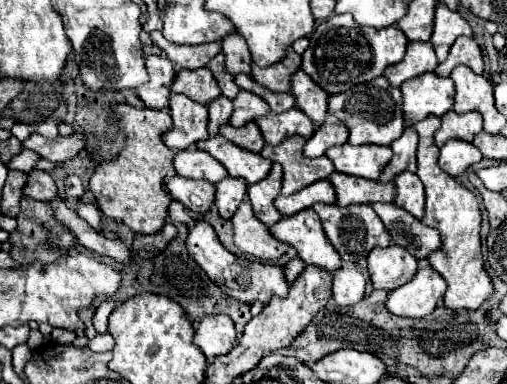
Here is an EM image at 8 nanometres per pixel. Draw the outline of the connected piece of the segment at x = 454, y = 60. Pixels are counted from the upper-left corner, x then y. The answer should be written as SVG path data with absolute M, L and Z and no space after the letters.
M460 36L460 38L452 44L448 58L446 58L442 64L438 64L438 68L436 68L434 72L436 72L438 76L450 76L452 68L458 66L458 64L466 64L466 66L470 66L476 74L482 74L484 62L482 62L480 46L476 44L474 38Z

